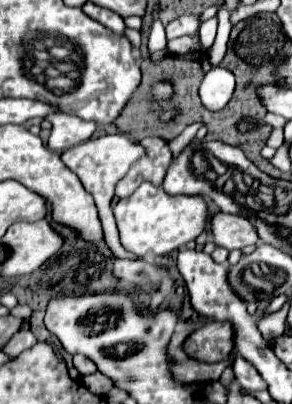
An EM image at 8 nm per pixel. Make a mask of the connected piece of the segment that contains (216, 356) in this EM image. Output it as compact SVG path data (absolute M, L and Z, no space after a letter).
M207 321L185 341L185 351L201 361L221 361L235 349L235 331L229 321Z

